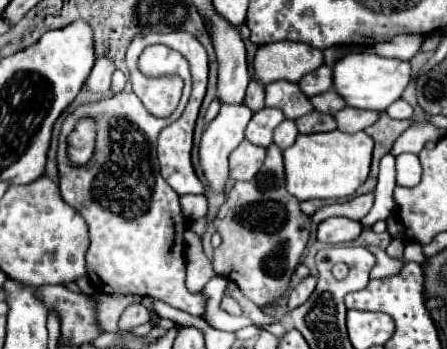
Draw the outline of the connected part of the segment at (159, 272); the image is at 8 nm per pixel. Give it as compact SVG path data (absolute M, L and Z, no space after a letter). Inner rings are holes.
M152 45L142 51L138 60L140 71L148 77L162 75L180 75L184 79L184 93L182 101L170 117L154 117L144 109L140 99L132 93L120 93L110 99L102 99L98 103L78 107L62 125L60 141L58 141L58 171L60 171L60 193L62 199L74 207L88 223L90 231L90 247L86 251L86 271L88 275L98 275L100 281L92 281L94 287L102 293L132 293L132 295L148 295L154 299L164 301L170 307L182 309L190 315L202 315L204 311L204 297L188 293L184 279L186 279L186 263L184 263L184 241L182 241L182 211L178 203L178 193L160 177L158 171L158 155L156 155L156 139L158 133L176 121L184 111L188 97L190 97L190 69L188 61L166 45ZM78 119L94 119L96 127L96 147L90 163L86 167L74 167L66 153L66 139L70 131L78 125Z

